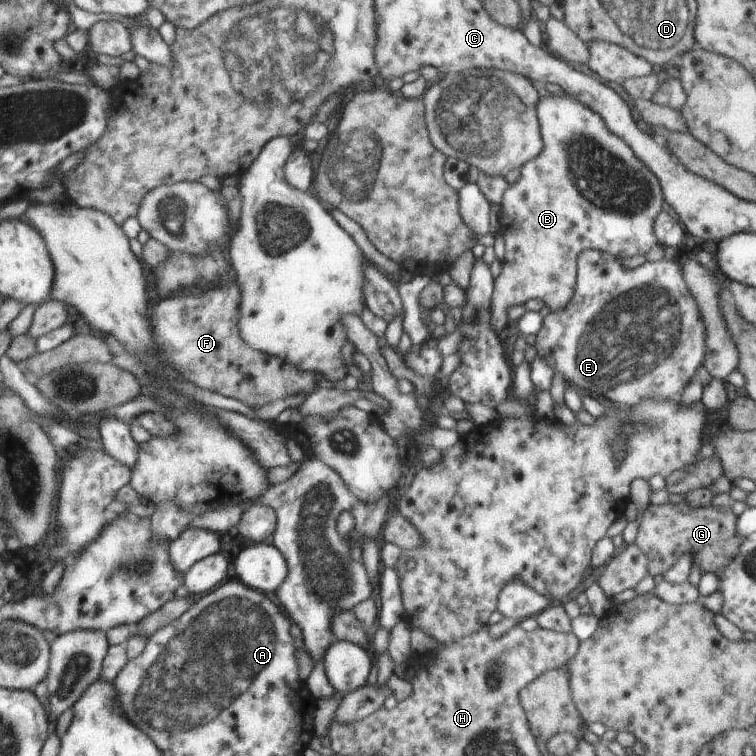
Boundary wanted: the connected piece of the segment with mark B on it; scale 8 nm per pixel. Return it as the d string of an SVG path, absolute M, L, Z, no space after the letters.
M545 95L543 102L539 102L539 122L543 122L543 154L520 167L519 178L507 186L499 202L499 228L503 228L503 232L511 230L511 234L519 232L529 236L529 246L525 246L527 250L523 258L517 258L519 254L515 254L515 260L507 260L507 256L502 260L501 271L495 278L493 294L489 298L489 326L500 333L507 327L507 310L511 306L539 298L552 313L570 304L579 252L595 249L621 259L644 255L657 244L652 226L661 206L660 184L632 148L627 143L623 146L623 140L610 131L602 116L569 96Z

